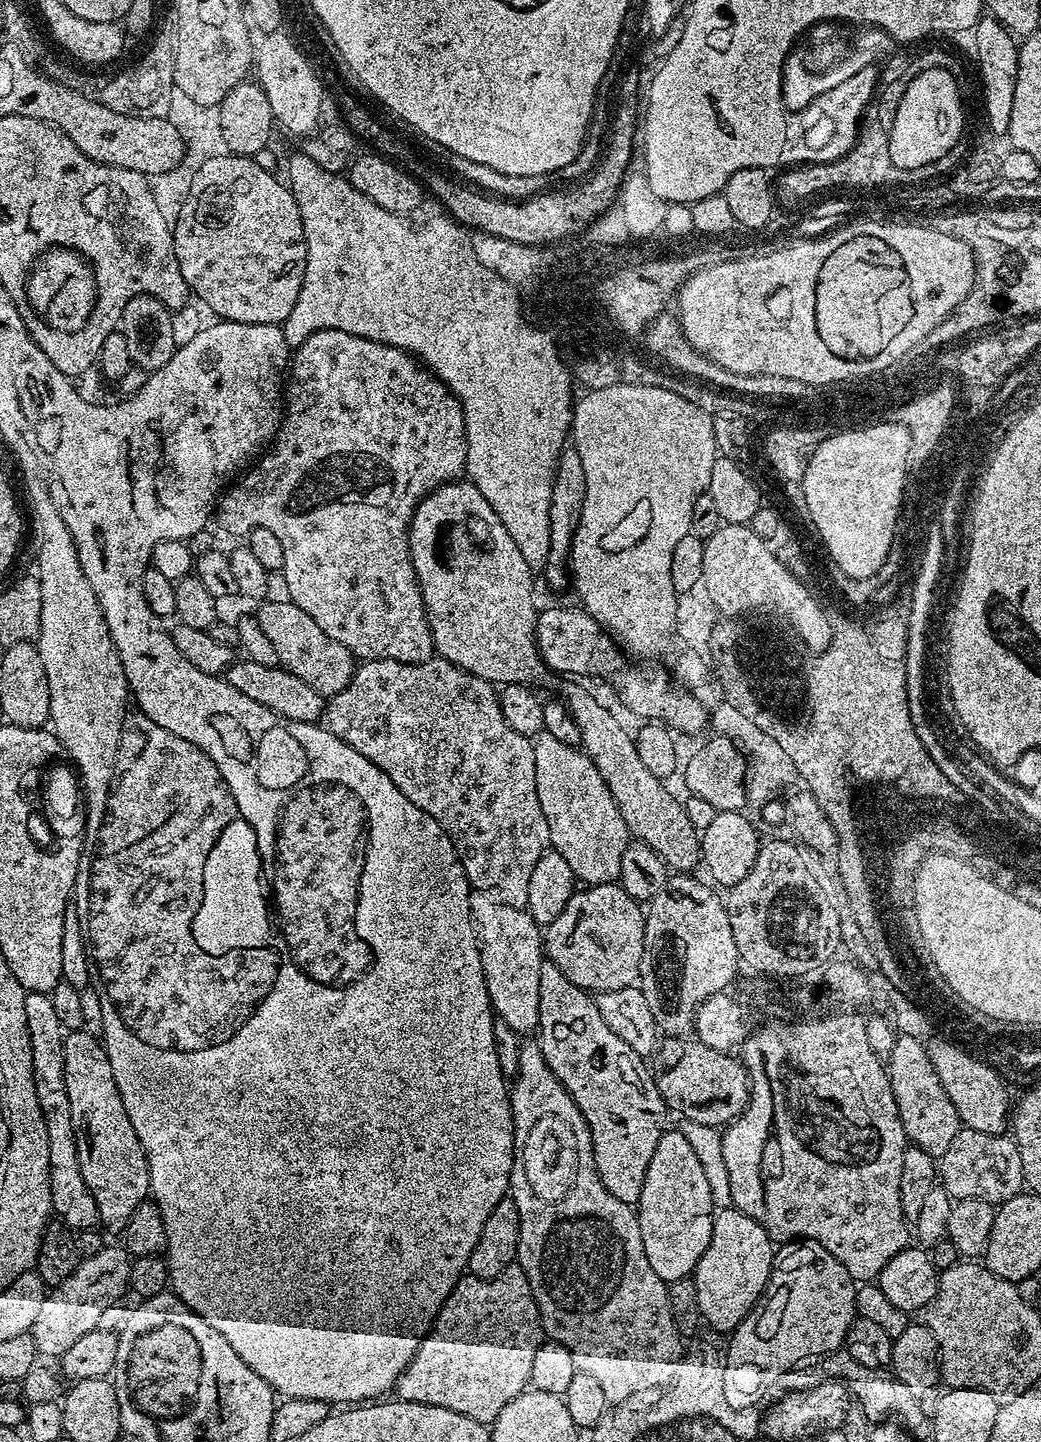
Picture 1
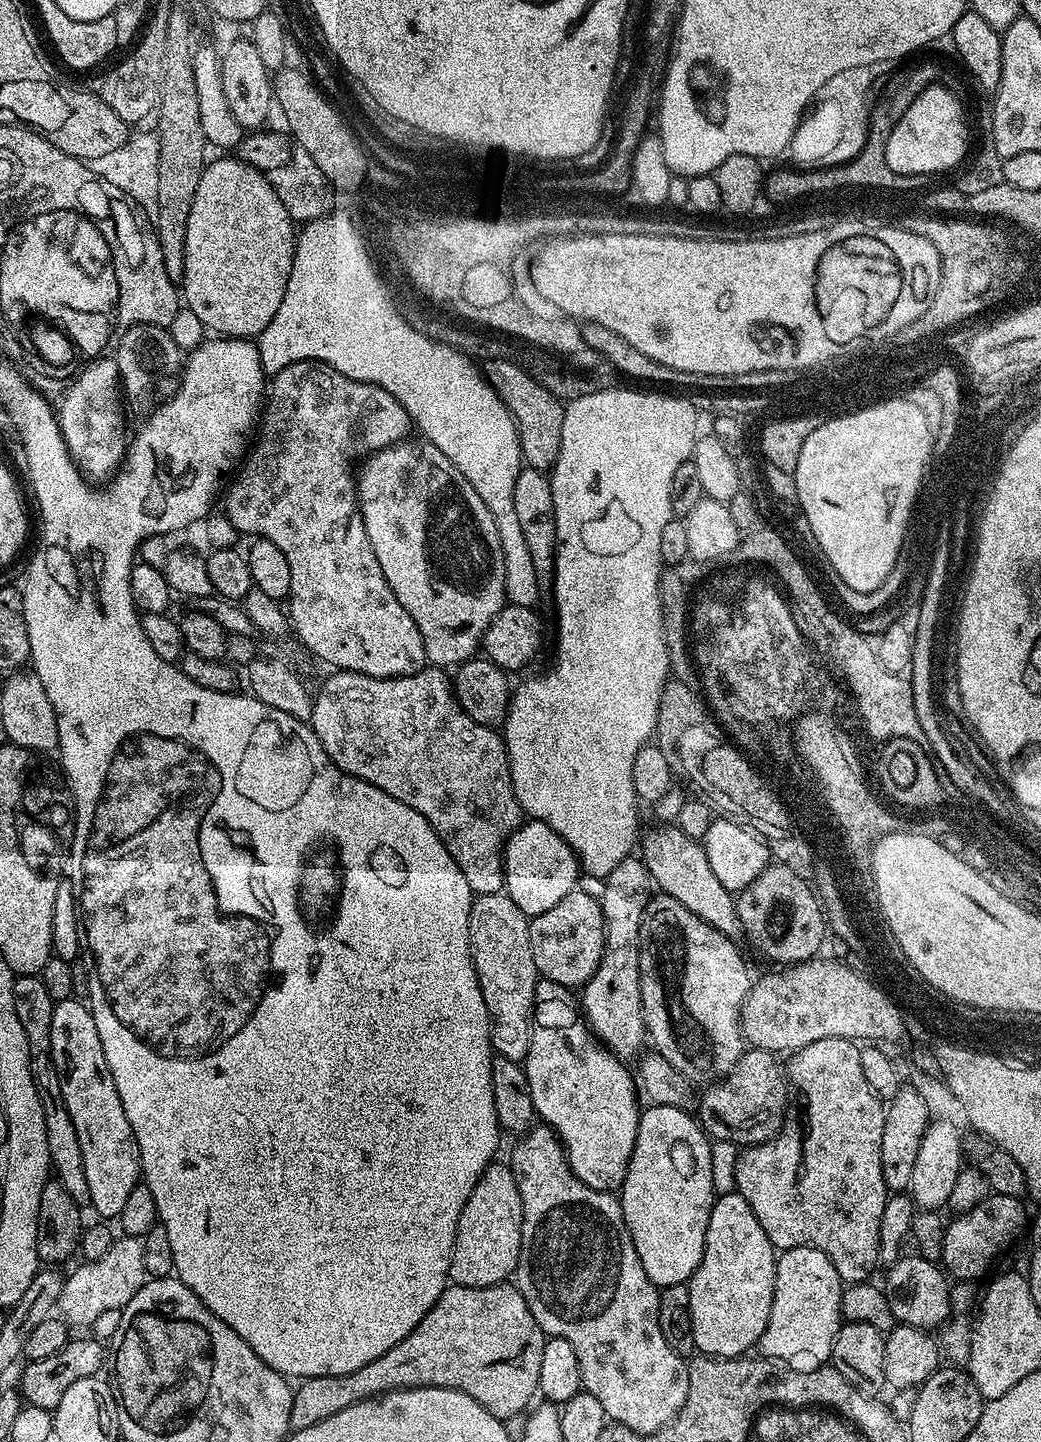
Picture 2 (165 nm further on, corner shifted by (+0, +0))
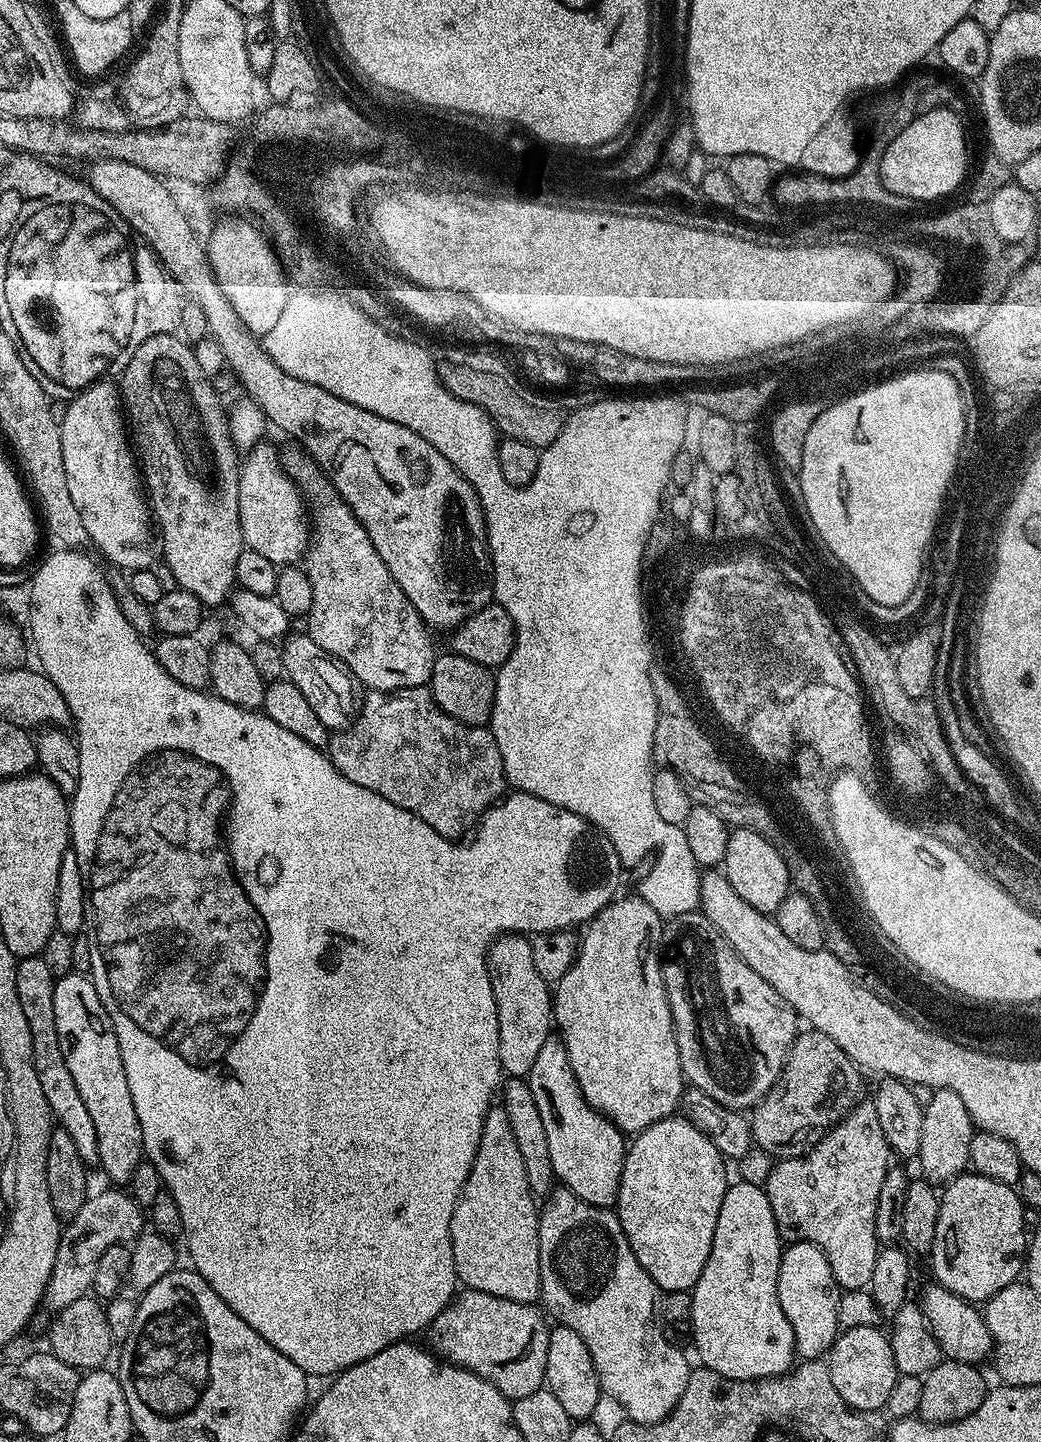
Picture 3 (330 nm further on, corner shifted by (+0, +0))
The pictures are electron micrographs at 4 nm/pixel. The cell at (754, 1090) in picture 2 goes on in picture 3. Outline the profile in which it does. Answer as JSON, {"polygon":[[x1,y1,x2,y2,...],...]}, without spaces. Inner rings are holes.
{"polygon":[[815,1030,801,1031,793,1040,788,1055,784,1057,784,1067,776,1084,751,1109,753,1145,768,1152,773,1158,798,1156,809,1151,861,1099,860,1075,861,1069,840,1049,834,1038,826,1038,826,1034]]}

